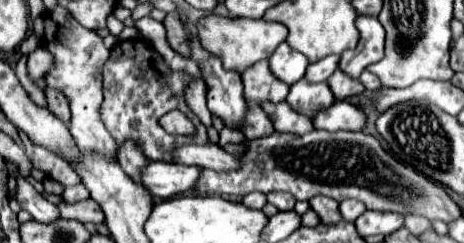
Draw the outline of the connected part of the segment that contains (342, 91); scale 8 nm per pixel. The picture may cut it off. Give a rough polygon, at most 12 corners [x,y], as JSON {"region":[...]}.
{"region":[[337,69],[327,79],[335,99],[365,91],[359,79]]}

